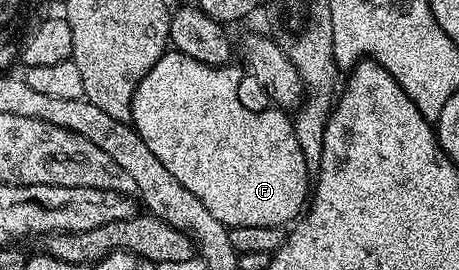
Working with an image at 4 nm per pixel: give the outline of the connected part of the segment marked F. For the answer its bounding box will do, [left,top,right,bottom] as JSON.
[130,50,312,228]

